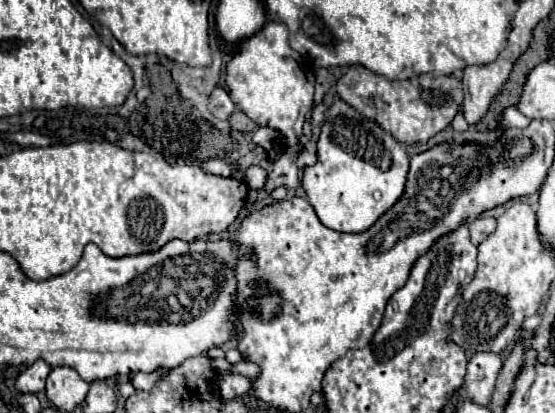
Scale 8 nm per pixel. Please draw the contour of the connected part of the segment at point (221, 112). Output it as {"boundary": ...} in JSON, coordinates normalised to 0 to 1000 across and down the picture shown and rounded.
{"boundary":[[[386,211],[378,235],[375,235],[375,264],[378,264],[378,274],[386,283],[411,288],[425,269],[425,254],[422,254],[414,230],[400,211]]]}

